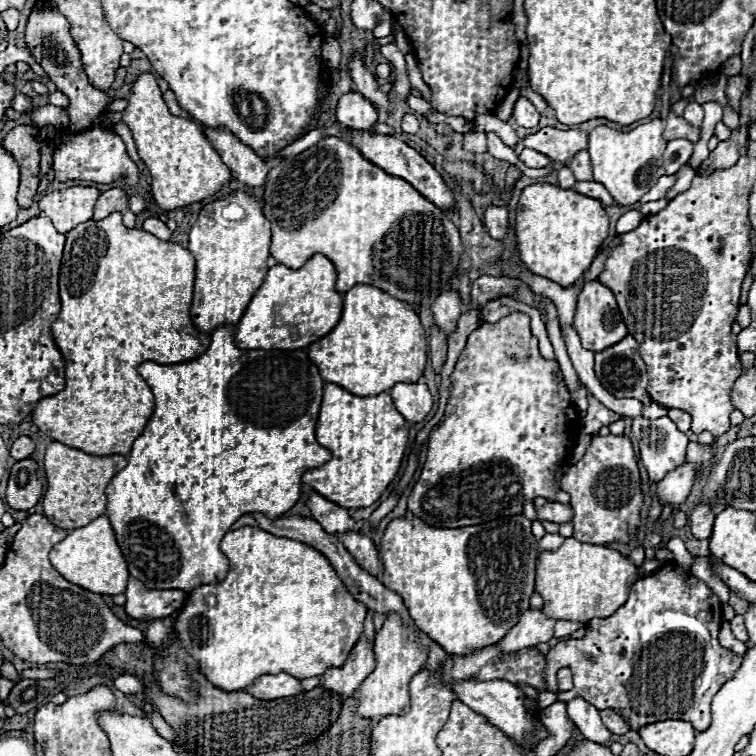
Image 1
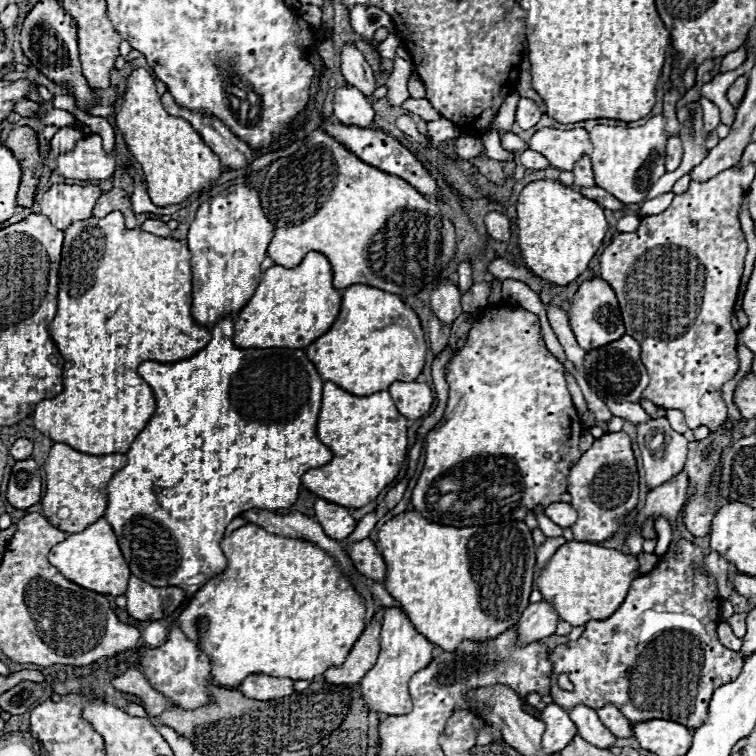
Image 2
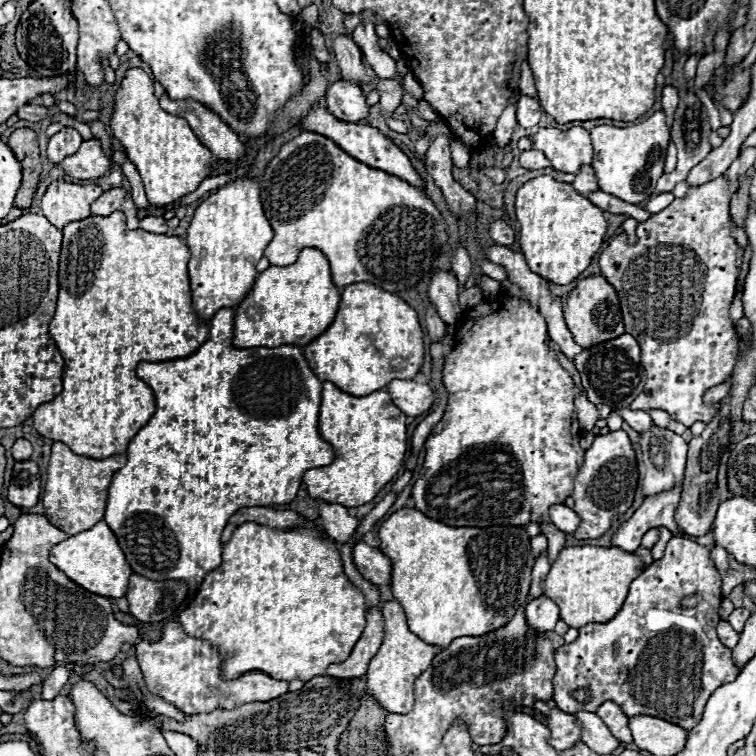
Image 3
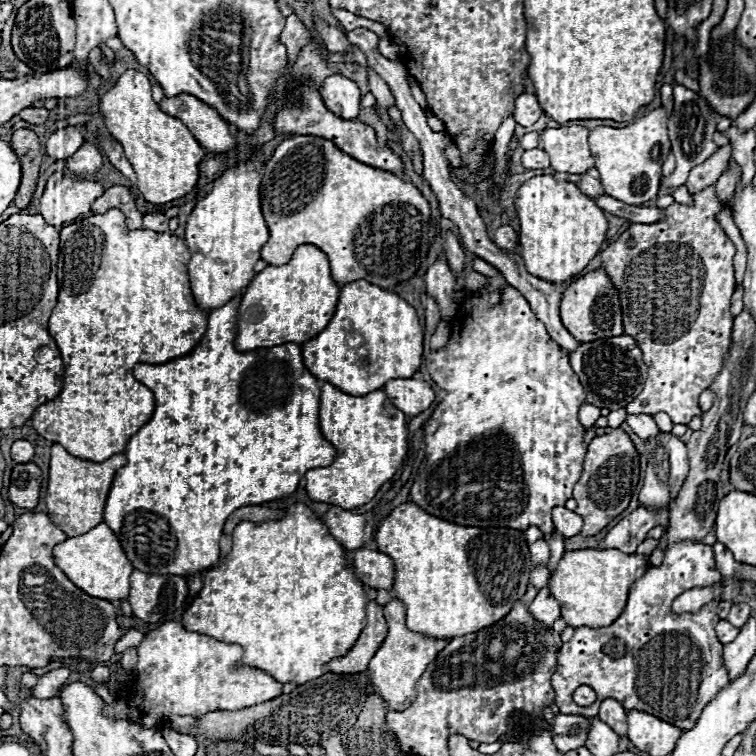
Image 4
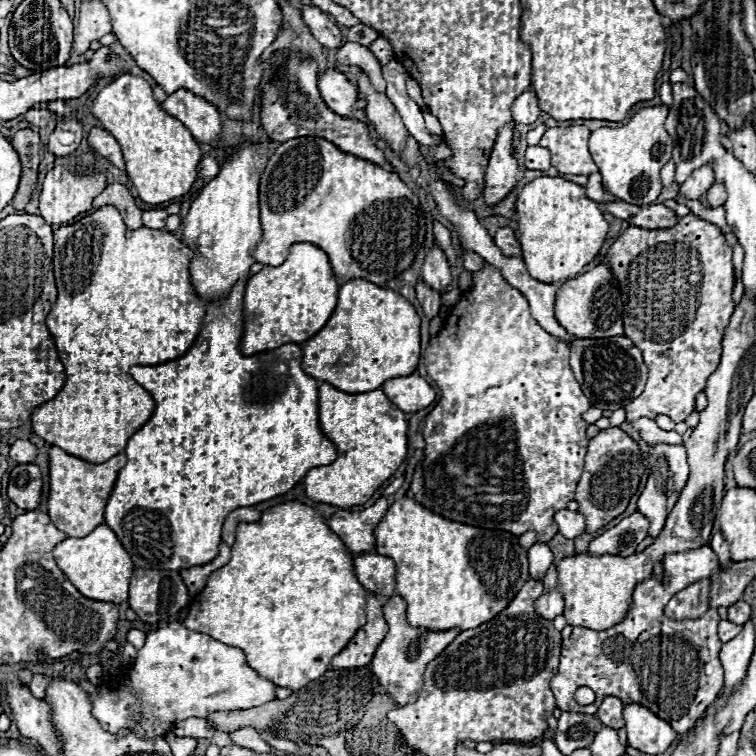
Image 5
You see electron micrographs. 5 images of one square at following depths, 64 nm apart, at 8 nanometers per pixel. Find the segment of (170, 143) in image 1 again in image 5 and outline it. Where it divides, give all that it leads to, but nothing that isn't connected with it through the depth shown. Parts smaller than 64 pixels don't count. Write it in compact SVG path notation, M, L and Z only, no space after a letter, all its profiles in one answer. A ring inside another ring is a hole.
M130 72L118 76L96 96L92 114L102 122L104 130L120 142L128 178L144 202L162 204L190 192L198 174L196 166L202 158L202 150L188 128L166 114L152 98L152 86L144 78L132 76Z

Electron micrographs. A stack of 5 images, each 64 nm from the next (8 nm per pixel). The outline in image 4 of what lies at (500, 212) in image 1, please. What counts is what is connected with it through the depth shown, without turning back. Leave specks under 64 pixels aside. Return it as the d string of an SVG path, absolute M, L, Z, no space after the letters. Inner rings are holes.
M500 226L500 228L496 228L496 232L494 232L494 242L496 242L500 248L512 250L512 248L518 244L518 238L516 238L516 232L512 230L512 226Z

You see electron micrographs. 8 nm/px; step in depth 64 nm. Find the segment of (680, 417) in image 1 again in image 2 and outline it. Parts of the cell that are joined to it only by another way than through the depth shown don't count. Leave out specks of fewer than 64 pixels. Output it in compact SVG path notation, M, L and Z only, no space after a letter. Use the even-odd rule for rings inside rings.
M668 410L666 412L666 418L670 420L672 428L676 428L676 432L686 432L688 430L686 420L684 420L684 414L680 410Z

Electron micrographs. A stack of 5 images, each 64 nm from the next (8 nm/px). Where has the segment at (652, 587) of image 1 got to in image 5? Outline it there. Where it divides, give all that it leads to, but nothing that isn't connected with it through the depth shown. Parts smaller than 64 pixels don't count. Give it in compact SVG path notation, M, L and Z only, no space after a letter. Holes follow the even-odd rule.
M700 546L664 556L662 568L668 582L664 584L652 574L642 584L638 584L632 594L630 610L620 624L602 632L574 628L572 636L562 642L558 674L554 674L550 682L550 688L556 696L556 706L562 712L596 714L600 700L606 696L616 696L626 706L640 704L652 710L662 720L670 722L678 734L684 734L722 692L724 668L718 658L722 642L716 634L720 620L716 608L710 608L702 618L696 620L670 620L664 616L664 608L672 596L694 582L712 578L718 572L718 558L710 546ZM580 686L594 690L594 704L580 706L574 702L574 692Z

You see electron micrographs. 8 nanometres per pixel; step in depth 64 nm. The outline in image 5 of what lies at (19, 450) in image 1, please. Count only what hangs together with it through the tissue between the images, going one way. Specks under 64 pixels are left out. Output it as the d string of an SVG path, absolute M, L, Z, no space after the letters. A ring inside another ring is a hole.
M16 440L12 444L12 448L10 448L10 458L16 460L18 464L30 464L30 462L34 462L36 454L38 454L36 446L32 442L28 442L28 440Z

